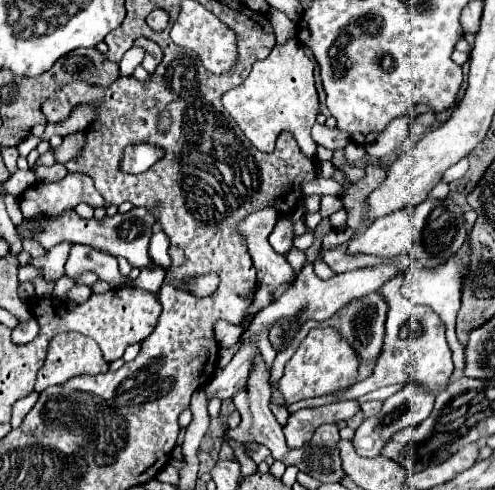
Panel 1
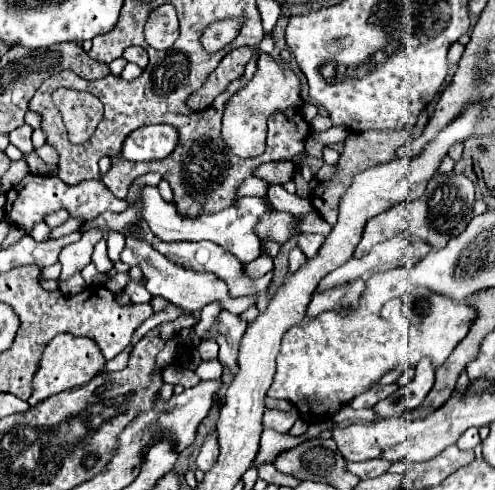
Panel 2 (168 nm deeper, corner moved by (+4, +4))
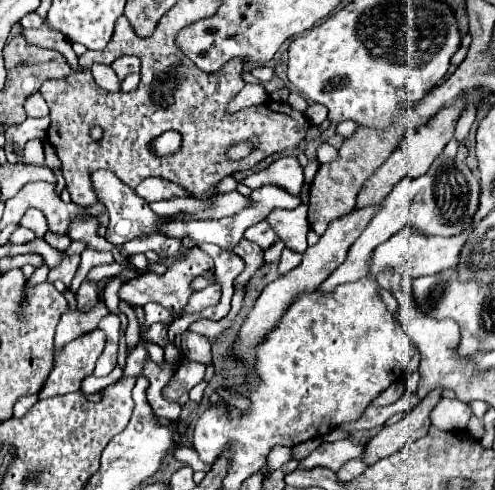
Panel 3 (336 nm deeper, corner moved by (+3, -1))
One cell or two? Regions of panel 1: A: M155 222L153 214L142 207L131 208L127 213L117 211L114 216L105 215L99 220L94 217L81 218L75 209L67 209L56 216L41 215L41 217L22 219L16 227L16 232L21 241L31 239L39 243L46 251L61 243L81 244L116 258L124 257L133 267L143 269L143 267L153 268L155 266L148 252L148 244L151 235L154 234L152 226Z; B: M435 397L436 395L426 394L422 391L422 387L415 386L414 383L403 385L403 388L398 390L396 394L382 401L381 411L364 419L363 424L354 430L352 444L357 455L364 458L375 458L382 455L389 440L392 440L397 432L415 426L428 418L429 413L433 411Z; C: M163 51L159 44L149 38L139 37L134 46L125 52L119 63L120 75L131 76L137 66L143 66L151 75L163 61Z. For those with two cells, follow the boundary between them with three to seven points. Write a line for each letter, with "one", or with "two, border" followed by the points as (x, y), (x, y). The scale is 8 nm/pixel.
A: one
B: one
C: two, border (134, 45), (140, 46), (145, 50), (145, 55), (140, 65)

